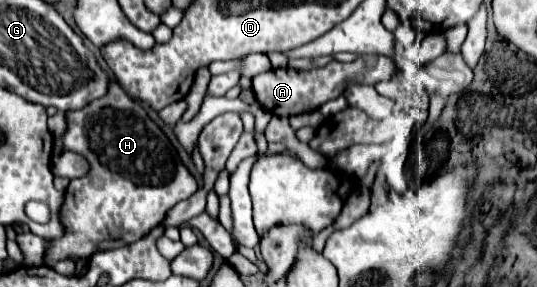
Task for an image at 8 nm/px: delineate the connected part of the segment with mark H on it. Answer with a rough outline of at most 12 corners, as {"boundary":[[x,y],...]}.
{"boundary":[[115,79],[67,111],[83,155],[47,267],[119,249],[197,191]]}

